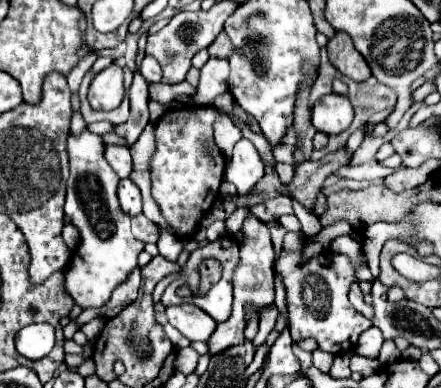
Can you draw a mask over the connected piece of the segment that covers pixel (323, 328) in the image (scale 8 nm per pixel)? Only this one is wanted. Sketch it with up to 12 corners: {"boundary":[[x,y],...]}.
{"boundary":[[282,251],[292,339],[352,351],[372,323],[348,301],[350,259]]}

